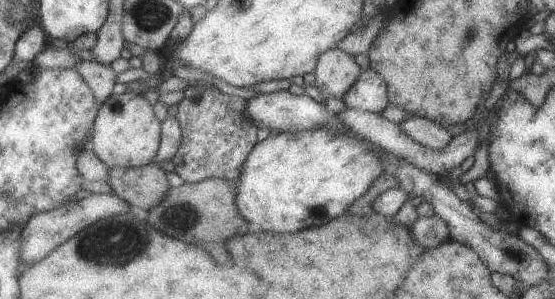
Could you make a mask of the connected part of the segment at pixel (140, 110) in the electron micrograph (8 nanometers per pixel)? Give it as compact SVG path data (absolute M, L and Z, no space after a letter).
M129 90L113 95L102 105L95 123L93 146L103 162L111 168L144 167L156 161L163 142L164 123L159 120L155 106L144 93Z

